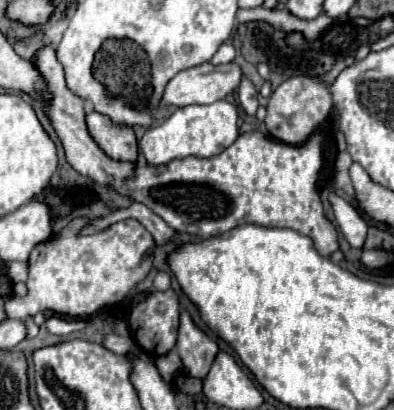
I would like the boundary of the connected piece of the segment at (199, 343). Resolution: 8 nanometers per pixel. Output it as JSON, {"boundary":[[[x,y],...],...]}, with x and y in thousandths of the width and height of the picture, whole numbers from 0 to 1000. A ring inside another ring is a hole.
{"boundary":[[[467,756],[457,761],[457,800],[452,800],[452,829],[447,829],[447,854],[467,883],[467,898],[482,917],[518,922],[538,893],[538,873],[553,859],[553,839],[513,810],[487,771]]]}

